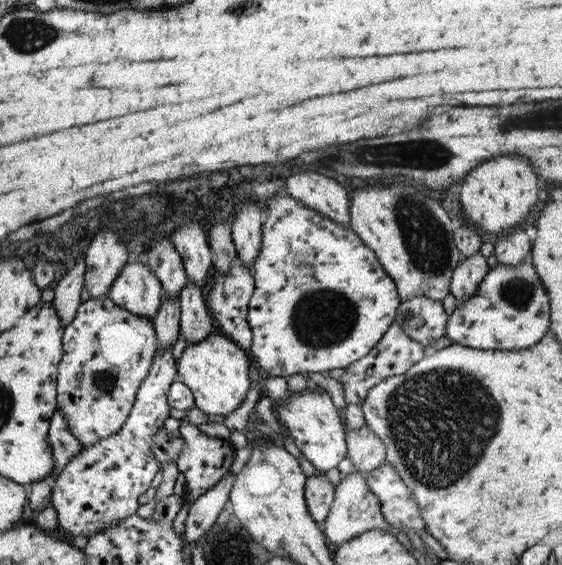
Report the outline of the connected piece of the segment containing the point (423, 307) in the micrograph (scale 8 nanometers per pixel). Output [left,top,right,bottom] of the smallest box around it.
[395,295,446,350]

